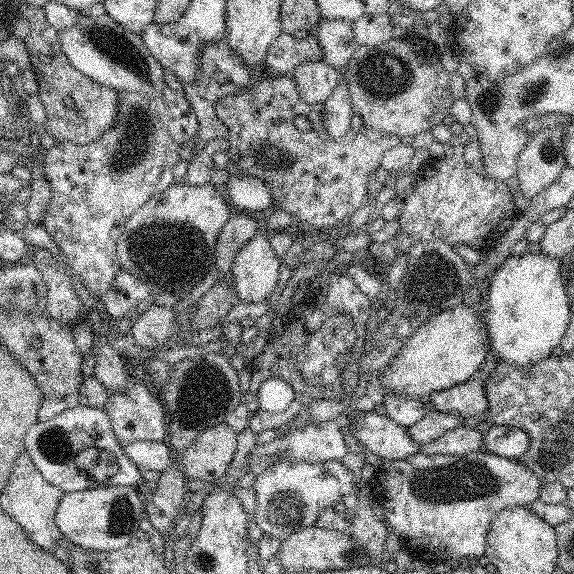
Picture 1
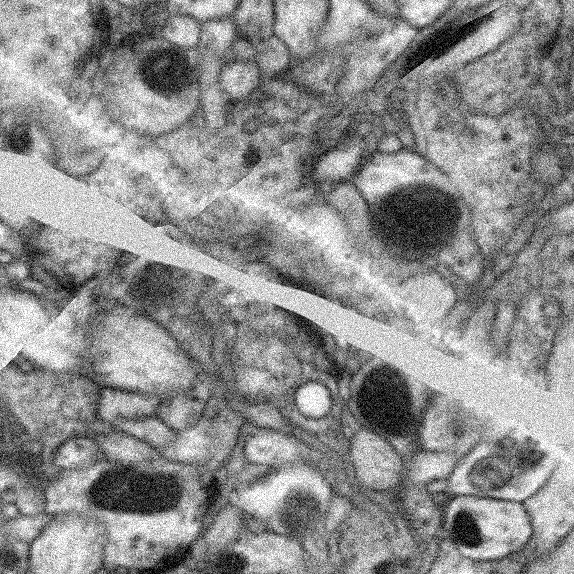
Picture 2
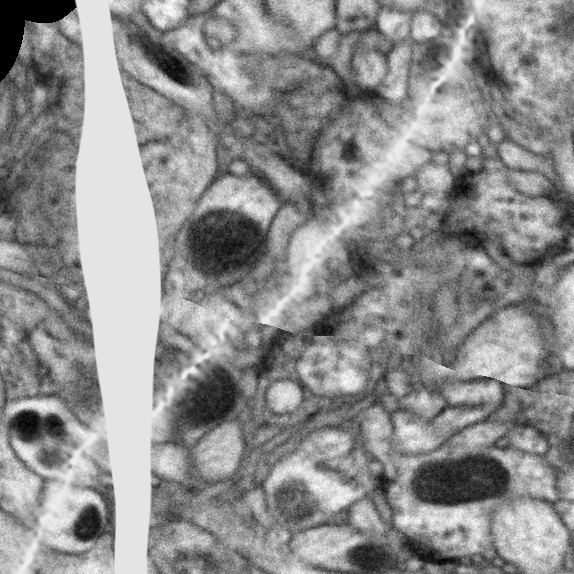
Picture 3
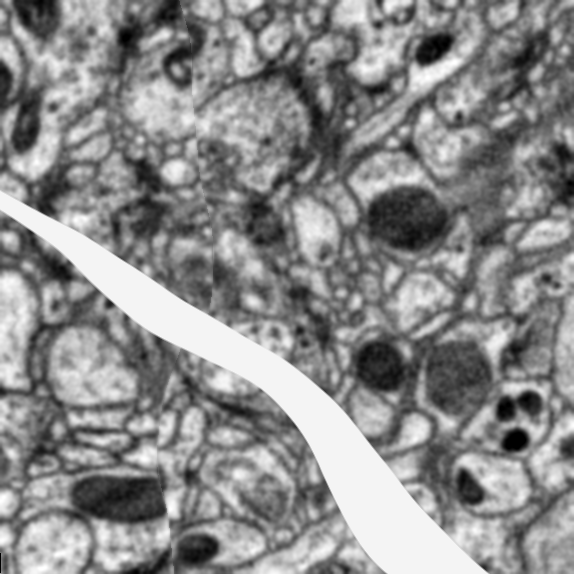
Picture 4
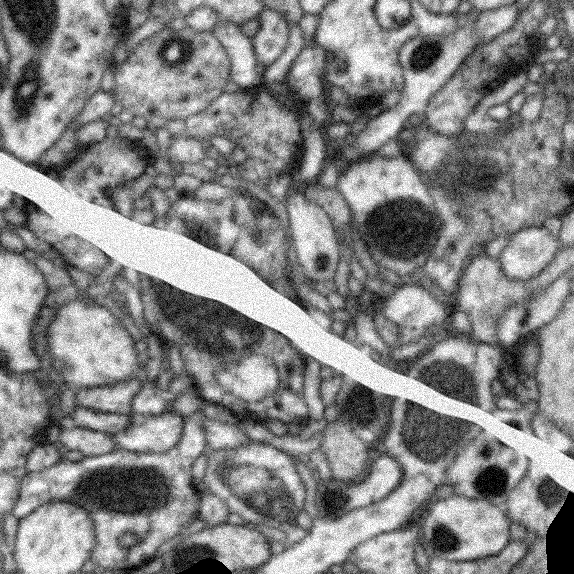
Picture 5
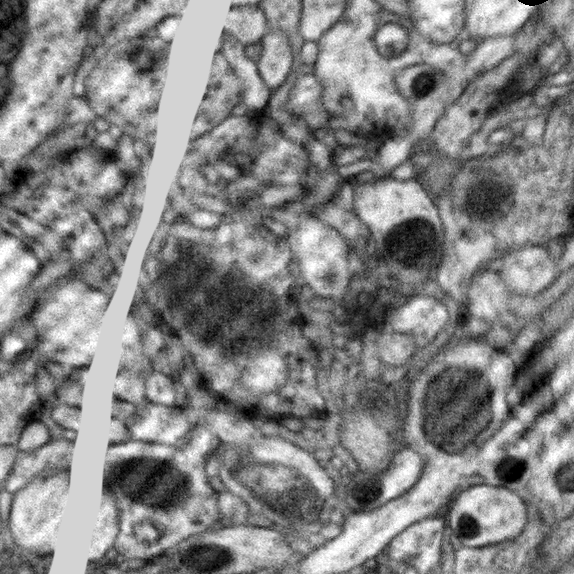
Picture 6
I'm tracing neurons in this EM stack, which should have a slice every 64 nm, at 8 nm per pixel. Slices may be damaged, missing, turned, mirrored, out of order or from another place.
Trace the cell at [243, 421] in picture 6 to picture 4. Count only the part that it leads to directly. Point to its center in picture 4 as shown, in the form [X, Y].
[227, 437]

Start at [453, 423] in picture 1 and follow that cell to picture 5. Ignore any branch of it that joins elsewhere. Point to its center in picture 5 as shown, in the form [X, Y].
[109, 424]

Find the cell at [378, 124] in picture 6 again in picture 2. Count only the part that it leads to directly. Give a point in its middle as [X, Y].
[368, 55]

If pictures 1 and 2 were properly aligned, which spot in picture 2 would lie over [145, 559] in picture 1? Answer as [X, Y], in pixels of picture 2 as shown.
[442, 569]

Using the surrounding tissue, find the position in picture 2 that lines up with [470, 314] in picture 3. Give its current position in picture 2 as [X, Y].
[160, 306]

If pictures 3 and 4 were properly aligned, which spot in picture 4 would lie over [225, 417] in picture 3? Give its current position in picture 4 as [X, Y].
[366, 386]

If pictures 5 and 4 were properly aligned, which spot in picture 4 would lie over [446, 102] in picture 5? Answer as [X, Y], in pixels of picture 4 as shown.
[448, 96]

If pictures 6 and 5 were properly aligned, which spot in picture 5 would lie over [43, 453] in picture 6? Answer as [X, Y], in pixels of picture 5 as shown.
[49, 475]

